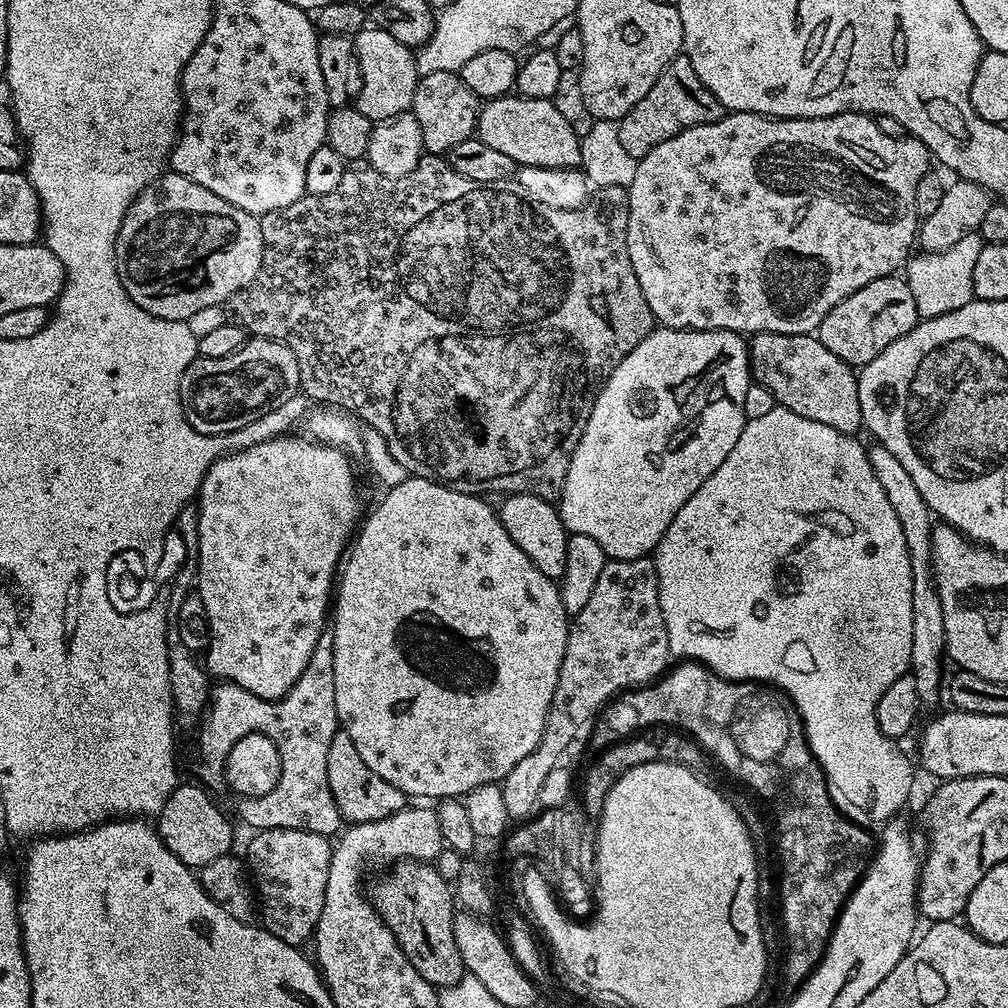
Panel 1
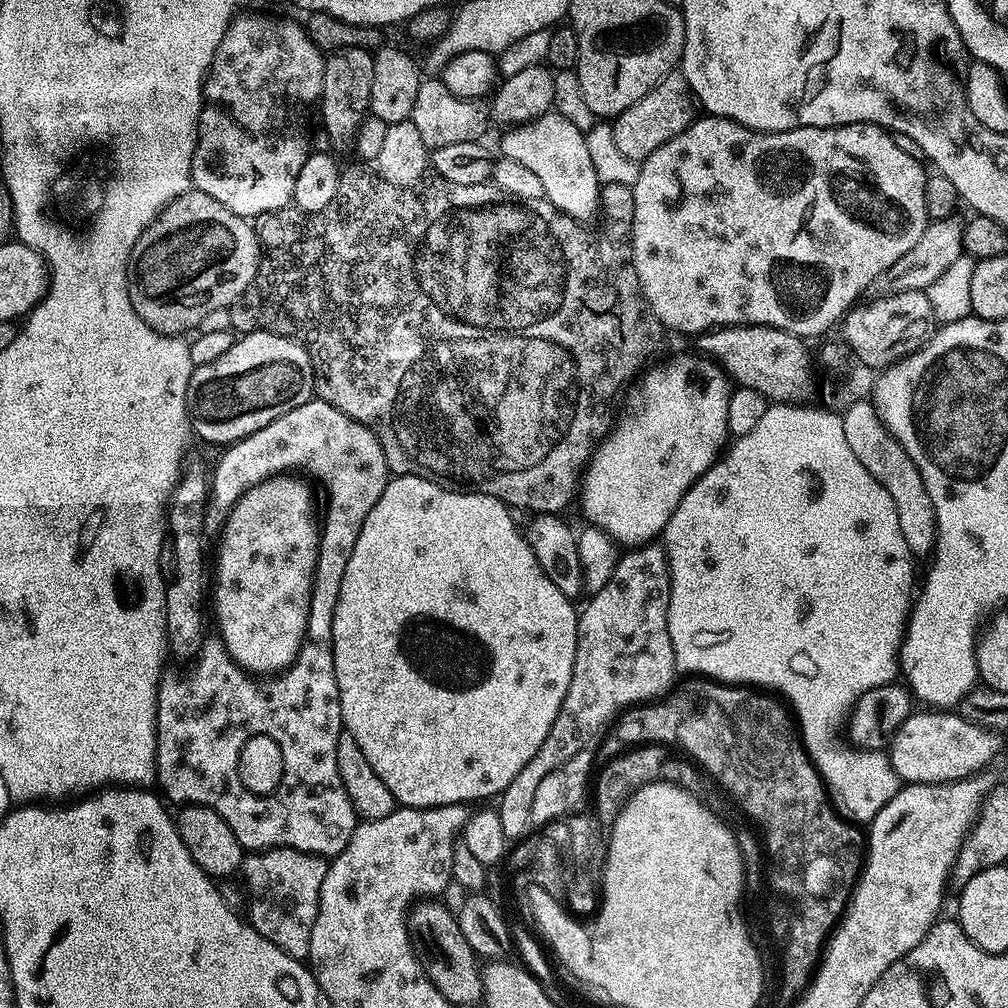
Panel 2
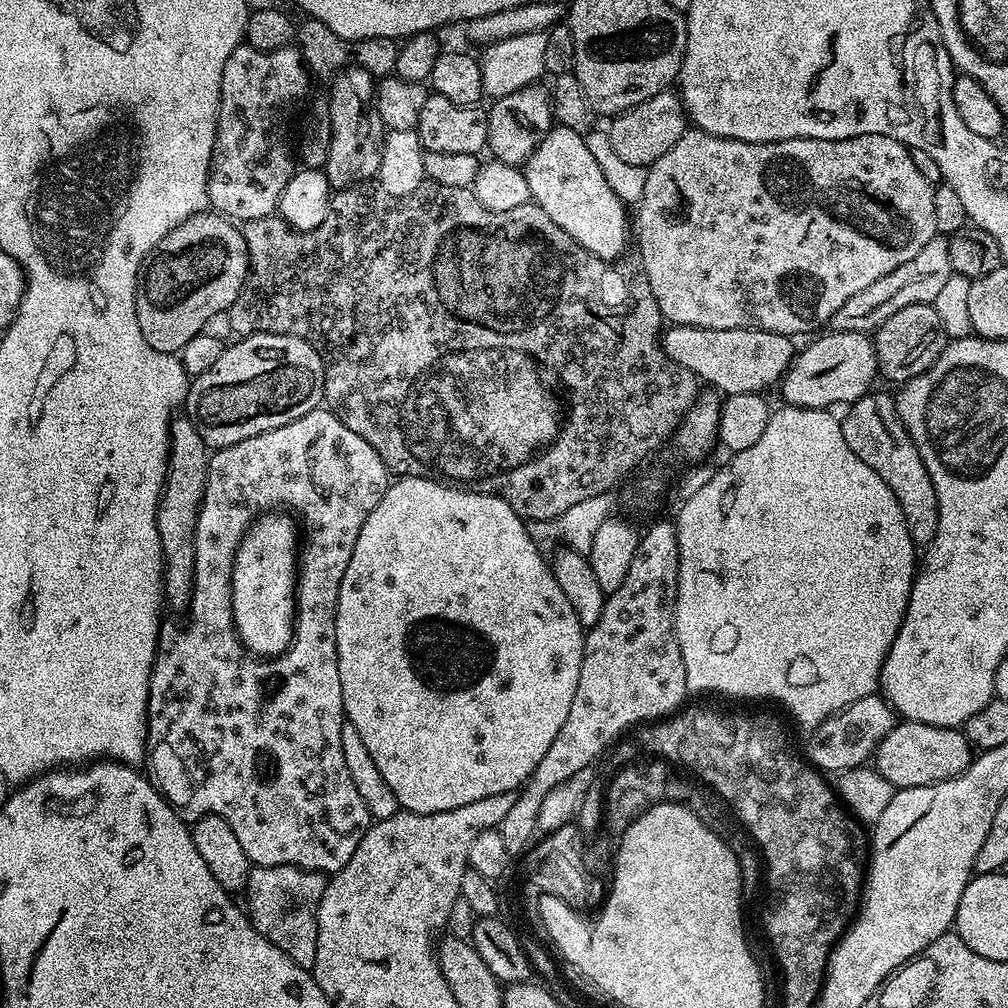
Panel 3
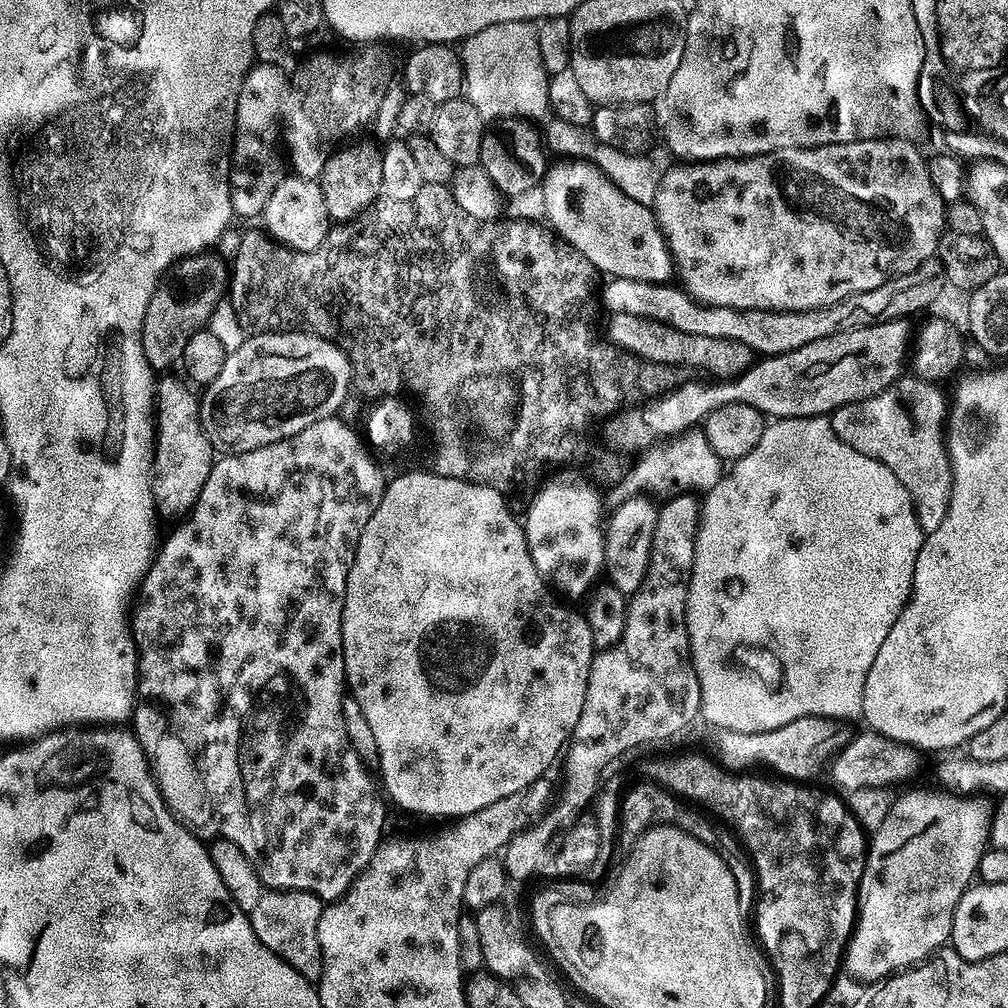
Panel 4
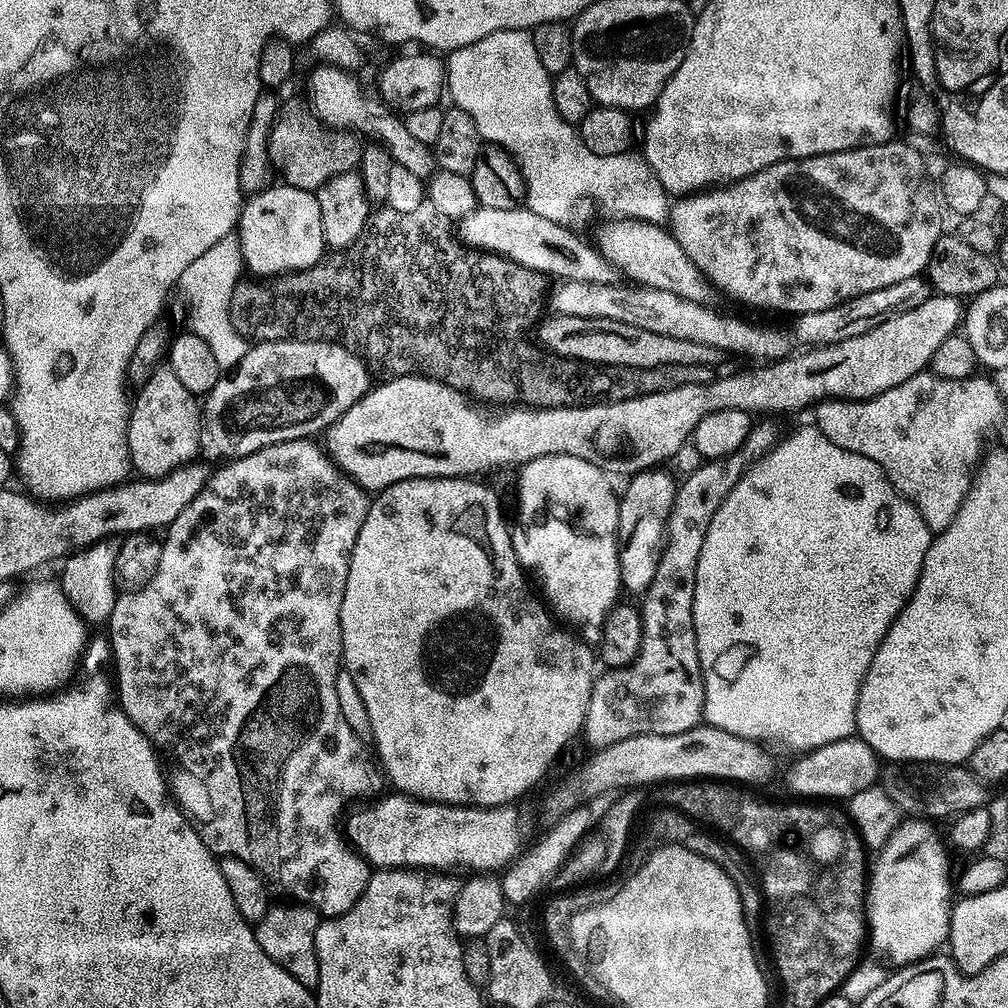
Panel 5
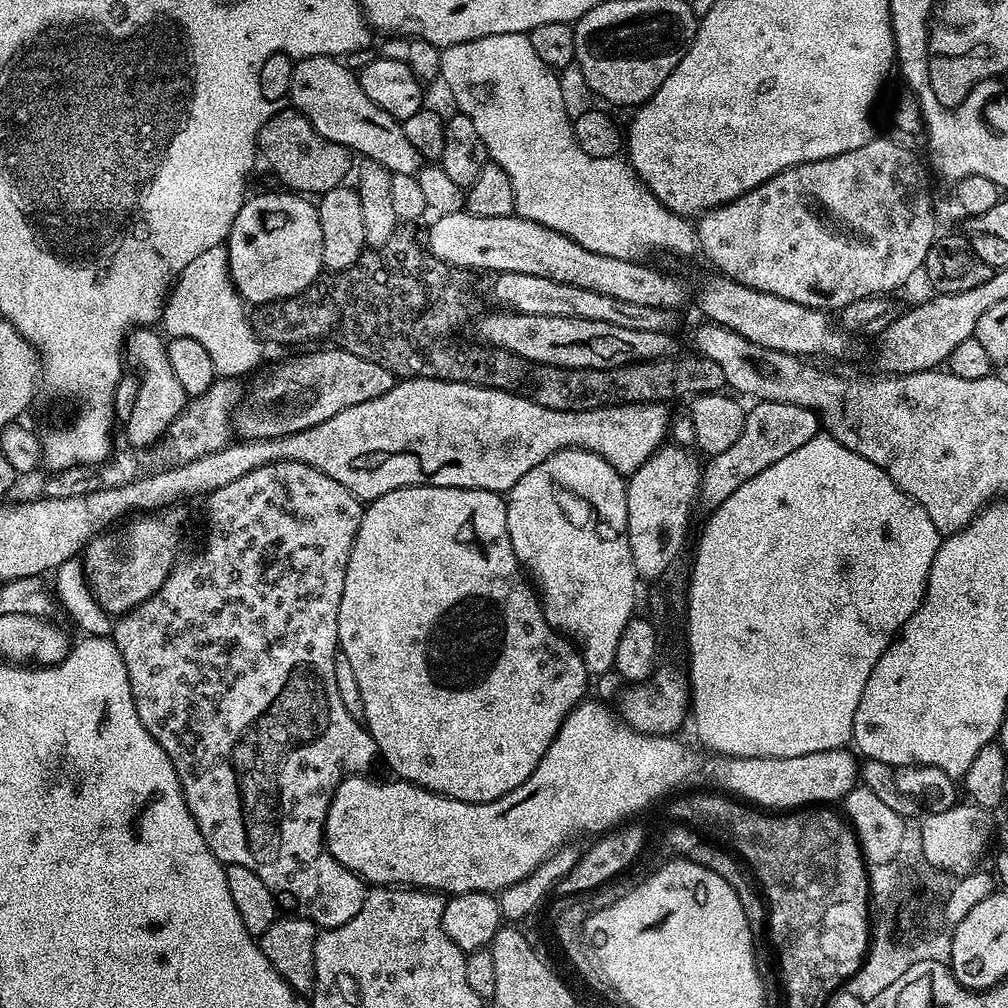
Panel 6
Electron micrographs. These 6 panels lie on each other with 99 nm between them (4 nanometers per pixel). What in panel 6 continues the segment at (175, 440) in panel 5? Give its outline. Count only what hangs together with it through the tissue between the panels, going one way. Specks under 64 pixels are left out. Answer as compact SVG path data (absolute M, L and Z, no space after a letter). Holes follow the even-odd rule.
M152 326L134 328L124 342L127 363L131 367L133 364L137 368L135 371L138 373L140 381L138 398L134 398L134 410L130 410L130 414L126 418L128 440L133 444L129 445L136 450L151 449L153 445L163 440L168 428L174 422L174 418L190 399L186 390L182 390L182 386L170 366L165 337L159 331L156 333L156 330Z

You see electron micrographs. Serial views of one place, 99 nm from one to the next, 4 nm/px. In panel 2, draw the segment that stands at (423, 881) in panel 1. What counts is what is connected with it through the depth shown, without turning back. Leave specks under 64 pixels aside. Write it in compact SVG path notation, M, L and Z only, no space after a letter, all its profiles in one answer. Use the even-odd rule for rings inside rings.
M424 898L417 904L420 905L417 908L415 905L408 912L406 919L408 937L422 970L430 978L438 994L442 994L442 998L446 998L453 1006L479 1005L484 995L482 968L477 955L470 948L470 943L466 942L462 930L459 929L457 913L451 912L436 898Z

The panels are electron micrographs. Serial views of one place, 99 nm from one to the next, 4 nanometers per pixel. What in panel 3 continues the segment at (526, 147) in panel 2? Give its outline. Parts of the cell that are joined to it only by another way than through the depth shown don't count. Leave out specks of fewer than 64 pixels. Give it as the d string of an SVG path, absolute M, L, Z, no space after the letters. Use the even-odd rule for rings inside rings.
M554 126L528 157L522 171L530 186L532 200L574 242L578 242L586 250L603 260L615 261L630 244L630 216L626 211L624 201L614 194L610 182L606 182L606 174L598 162L594 162L594 154L590 154L588 140L581 133Z

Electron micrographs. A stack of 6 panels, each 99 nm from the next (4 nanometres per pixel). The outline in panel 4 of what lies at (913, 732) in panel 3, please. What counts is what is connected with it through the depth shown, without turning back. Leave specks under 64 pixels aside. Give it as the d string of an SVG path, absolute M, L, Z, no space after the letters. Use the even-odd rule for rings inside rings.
M864 730L861 736L853 735L840 749L831 761L830 769L832 768L832 776L836 779L837 789L844 788L848 792L856 792L859 788L891 789L892 784L904 784L919 774L920 756L921 753L910 744Z

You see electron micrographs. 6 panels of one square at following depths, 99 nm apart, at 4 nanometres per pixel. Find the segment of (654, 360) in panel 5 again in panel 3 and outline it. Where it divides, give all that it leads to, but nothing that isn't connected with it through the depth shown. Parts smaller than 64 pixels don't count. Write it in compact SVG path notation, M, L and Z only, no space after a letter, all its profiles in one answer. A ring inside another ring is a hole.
M674 324L662 332L662 347L673 365L684 372L693 372L705 385L713 384L724 396L763 393L771 384L772 387L779 385L792 362L792 344L789 337L761 328L706 330Z

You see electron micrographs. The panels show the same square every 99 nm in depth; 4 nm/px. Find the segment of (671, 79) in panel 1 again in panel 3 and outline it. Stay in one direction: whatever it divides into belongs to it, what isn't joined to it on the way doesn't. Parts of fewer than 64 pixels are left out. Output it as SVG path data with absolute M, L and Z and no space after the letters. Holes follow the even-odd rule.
M665 90L654 94L654 98L646 98L638 106L630 110L621 112L611 117L612 124L606 132L606 139L610 146L614 146L614 154L622 158L622 162L630 162L630 166L639 168L649 168L686 130L686 113L684 110L684 101L680 99L675 91Z

